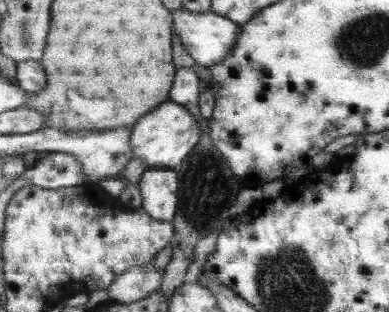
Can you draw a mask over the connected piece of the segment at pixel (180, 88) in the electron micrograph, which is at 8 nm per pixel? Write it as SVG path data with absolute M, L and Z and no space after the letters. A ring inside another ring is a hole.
M179 68L170 95L172 101L185 106L198 120L203 116L199 103L200 85L204 85L204 82L198 78L194 69Z

